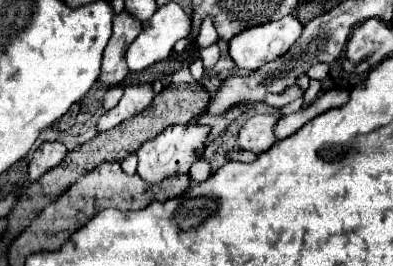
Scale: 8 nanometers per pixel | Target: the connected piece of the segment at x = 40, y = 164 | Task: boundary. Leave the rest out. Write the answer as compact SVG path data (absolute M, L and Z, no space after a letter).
M45 141L37 147L29 161L29 179L37 181L45 171L59 165L67 153L67 147L59 141Z

